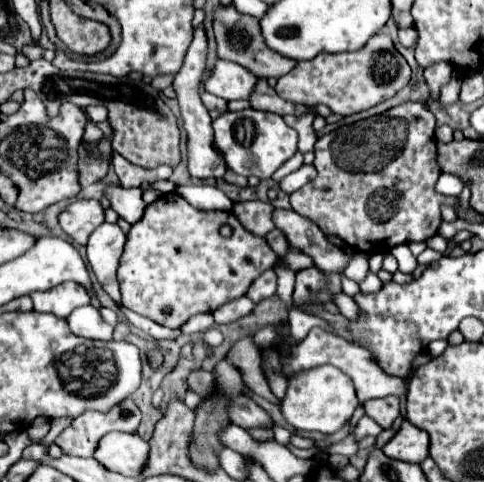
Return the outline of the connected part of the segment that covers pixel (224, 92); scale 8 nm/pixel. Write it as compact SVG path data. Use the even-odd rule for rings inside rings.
M217 59L215 67L211 69L211 73L205 81L207 93L213 93L227 101L249 99L253 87L255 87L255 75L251 75L243 67L231 63L231 61L223 61L223 59Z

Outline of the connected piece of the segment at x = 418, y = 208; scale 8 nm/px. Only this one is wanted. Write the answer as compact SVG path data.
M409 101L409 103L403 103L403 105L399 105L399 107L389 109L389 111L383 113L383 115L375 115L375 117L369 117L369 119L365 119L365 121L357 121L357 123L353 123L353 125L343 125L343 127L339 127L339 129L335 129L335 131L323 135L323 137L319 137L319 141L317 141L317 145L315 145L315 163L313 163L315 169L317 169L317 177L315 177L311 183L303 185L299 191L295 191L295 193L291 195L291 209L293 209L295 213L299 213L299 215L305 215L305 217L311 219L315 225L319 225L325 235L335 235L335 237L339 237L341 241L345 241L351 249L363 251L363 253L387 253L387 251L391 251L393 247L403 245L403 243L427 241L429 237L433 237L433 235L437 233L437 229L439 229L439 225L441 225L439 207L445 203L445 205L457 209L457 197L445 197L445 195L439 195L439 193L433 189L433 185L437 183L437 177L441 175L441 173L439 173L439 167L437 167L437 163L435 163L435 135L433 135L433 131L435 131L435 117L433 117L433 113L427 111L425 105L421 105L421 103L411 103L411 101Z

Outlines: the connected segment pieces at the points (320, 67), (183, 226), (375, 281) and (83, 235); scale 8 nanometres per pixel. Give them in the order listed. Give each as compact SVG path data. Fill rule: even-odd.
M377 33L353 53L319 53L311 61L299 61L293 71L279 77L275 91L285 101L307 107L317 107L323 103L333 113L347 117L391 99L403 89L403 81L409 81L407 61L399 55L385 33Z
M169 193L153 201L143 219L131 227L117 277L127 309L163 327L179 329L189 317L213 313L221 305L245 295L249 285L273 267L275 259L277 255L265 239L247 235L235 215L227 211L199 211L181 195ZM221 225L229 225L233 233L223 237L219 233ZM163 307L171 307L171 313L165 315Z
M369 271L369 273L367 273L367 277L359 283L359 287L361 287L361 291L363 291L363 293L375 293L375 291L379 291L379 289L381 289L381 285L383 285L383 283L379 281L379 277L377 277L375 273L371 273L371 271Z
M79 199L73 201L63 213L61 213L61 227L63 231L73 237L77 243L87 245L89 235L105 221L105 209L95 199Z

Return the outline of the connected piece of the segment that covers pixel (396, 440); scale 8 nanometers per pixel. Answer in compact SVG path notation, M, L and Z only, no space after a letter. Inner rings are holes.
M405 419L395 437L383 447L383 453L391 459L421 463L429 455L429 435Z

